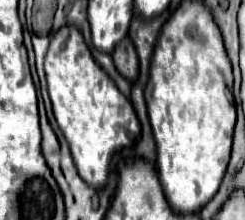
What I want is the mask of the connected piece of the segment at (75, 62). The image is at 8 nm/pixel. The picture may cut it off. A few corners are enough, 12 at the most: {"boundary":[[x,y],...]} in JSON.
{"boundary":[[73,24],[45,74],[79,176],[105,186],[141,132],[131,102]]}

